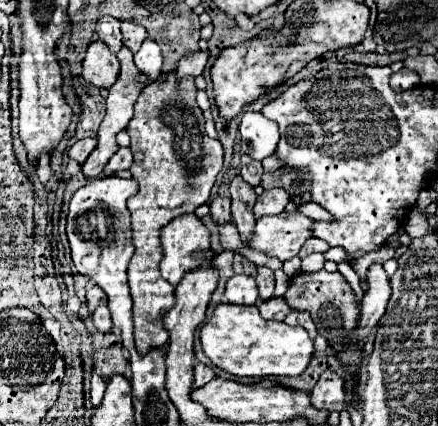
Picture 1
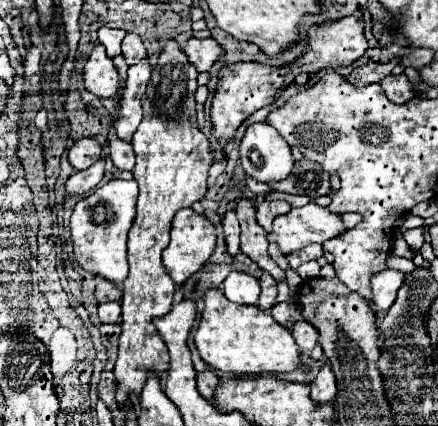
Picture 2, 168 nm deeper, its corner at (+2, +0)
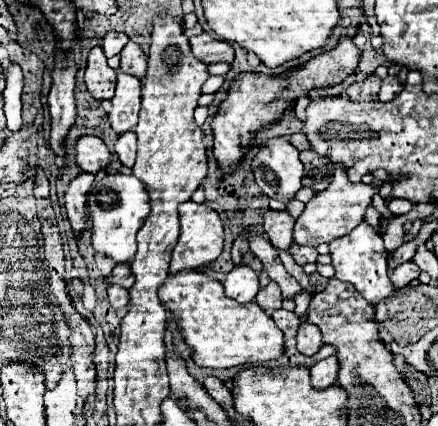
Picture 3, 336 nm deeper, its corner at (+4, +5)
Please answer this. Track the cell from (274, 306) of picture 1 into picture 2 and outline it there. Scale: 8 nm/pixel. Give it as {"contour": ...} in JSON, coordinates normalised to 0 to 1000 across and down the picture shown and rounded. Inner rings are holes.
{"contour":[[[646,707],[646,711],[628,711],[619,725],[614,725],[619,744],[628,744],[628,754],[655,772],[669,768],[674,754],[687,749],[687,730],[683,730],[683,711],[678,707]]]}

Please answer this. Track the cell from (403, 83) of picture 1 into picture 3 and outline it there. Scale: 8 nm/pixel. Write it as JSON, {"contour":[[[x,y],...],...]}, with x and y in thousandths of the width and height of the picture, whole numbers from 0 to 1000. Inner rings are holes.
{"contour":[[[884,178],[884,183],[874,188],[874,197],[870,197],[865,235],[870,235],[870,239],[888,239],[888,235],[897,235],[916,211],[920,211],[920,202],[911,197],[906,178]]]}

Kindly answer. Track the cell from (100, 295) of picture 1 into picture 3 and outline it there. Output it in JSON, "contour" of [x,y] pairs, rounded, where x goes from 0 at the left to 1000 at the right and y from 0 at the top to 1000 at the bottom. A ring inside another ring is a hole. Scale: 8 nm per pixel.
{"contour":[[[267,620],[258,643],[244,653],[244,667],[272,667],[290,681],[304,671],[304,662],[308,662],[308,653],[304,653],[304,638],[299,638],[295,620]]]}

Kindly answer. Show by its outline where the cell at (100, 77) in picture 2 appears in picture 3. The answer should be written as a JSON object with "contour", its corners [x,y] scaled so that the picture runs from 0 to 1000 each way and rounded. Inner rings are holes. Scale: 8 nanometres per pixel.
{"contour":[[[217,108],[203,122],[203,146],[199,146],[199,164],[194,164],[199,211],[221,235],[253,235],[263,192],[267,192],[267,169],[258,160],[249,160],[235,113]]]}

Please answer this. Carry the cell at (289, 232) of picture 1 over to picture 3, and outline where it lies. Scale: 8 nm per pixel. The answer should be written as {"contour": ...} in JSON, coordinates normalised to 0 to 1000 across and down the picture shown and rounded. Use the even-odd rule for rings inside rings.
{"contour":[[[769,394],[760,432],[747,446],[728,451],[696,484],[696,498],[683,507],[683,516],[674,526],[674,568],[696,573],[696,577],[728,577],[737,568],[756,568],[765,559],[797,549],[811,531],[820,531],[833,516],[833,498],[870,437],[874,437],[874,423],[865,423],[865,418],[856,418],[847,432],[829,432],[829,427],[806,432],[806,427],[797,427],[788,399]]]}

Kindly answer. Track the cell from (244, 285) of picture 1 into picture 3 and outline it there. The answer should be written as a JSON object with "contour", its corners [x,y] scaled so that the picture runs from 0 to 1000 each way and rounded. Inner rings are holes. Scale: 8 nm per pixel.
{"contour":[[[537,624],[514,662],[514,695],[541,704],[546,714],[559,714],[559,709],[578,709],[587,685],[591,685],[591,653],[587,653],[587,638],[573,634],[568,624]]]}

